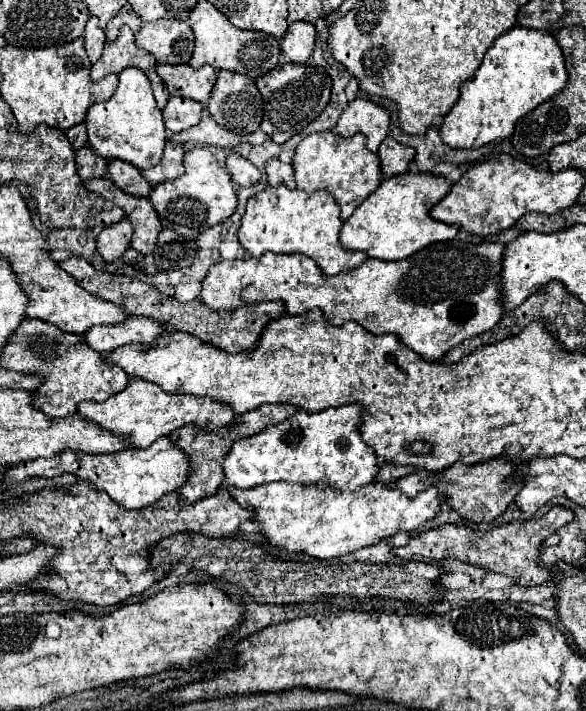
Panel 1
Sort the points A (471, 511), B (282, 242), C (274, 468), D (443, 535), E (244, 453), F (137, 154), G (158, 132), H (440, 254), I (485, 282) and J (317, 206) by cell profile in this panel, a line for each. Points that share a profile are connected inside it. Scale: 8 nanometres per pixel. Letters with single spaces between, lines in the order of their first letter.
A
B J
C E
D
F G
H I

